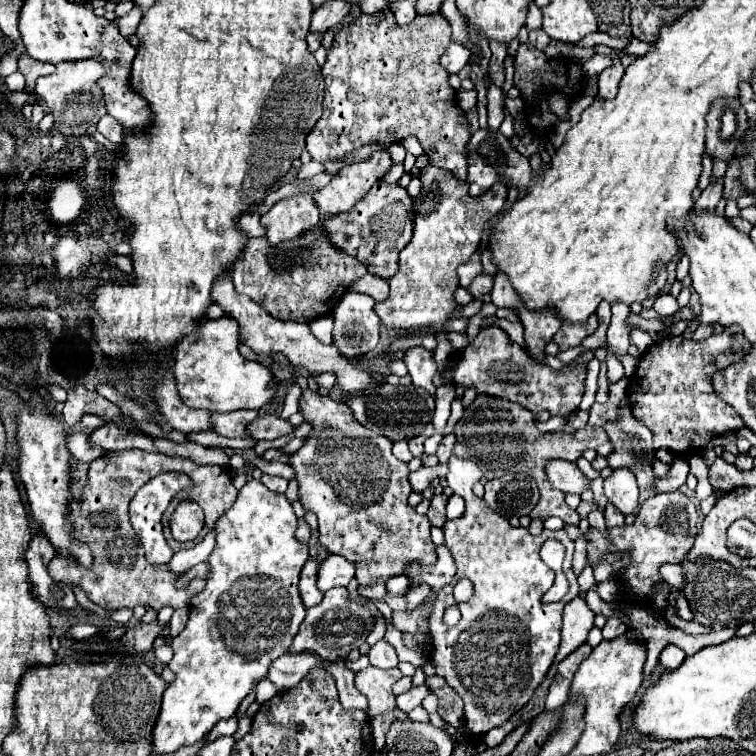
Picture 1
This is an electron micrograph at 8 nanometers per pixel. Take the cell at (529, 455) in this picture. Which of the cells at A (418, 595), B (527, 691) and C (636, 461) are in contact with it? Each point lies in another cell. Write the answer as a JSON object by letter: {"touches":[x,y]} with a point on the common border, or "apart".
{"A":"apart","B":{"touches":[471,460]},"C":{"touches":[607,433]}}

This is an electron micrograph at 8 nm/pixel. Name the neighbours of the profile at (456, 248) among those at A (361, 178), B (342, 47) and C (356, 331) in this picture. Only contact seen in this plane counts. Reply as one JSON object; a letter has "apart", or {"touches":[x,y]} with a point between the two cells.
{"A":"apart","B":{"touches":[448,170]},"C":{"touches":[377,316]}}

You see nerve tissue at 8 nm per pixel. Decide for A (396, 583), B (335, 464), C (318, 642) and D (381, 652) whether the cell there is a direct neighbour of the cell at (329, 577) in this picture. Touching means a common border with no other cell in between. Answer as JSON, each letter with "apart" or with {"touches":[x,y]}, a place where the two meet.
{"A":"apart","B":{"touches":[347,560]},"C":{"touches":[334,587]},"D":"apart"}

